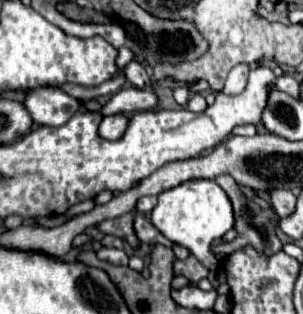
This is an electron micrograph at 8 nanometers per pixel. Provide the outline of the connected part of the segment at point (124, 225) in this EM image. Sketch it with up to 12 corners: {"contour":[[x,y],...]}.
{"contour":[[135,212],[105,220],[97,228],[127,242],[137,242]]}

